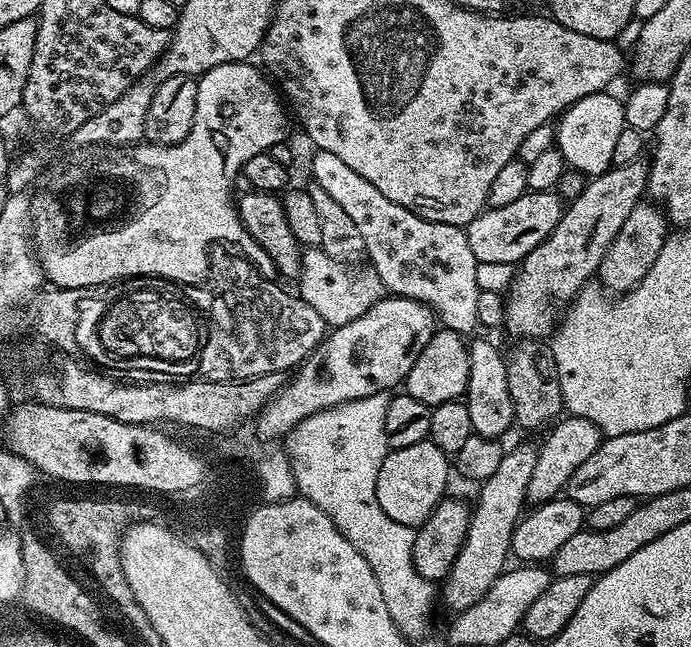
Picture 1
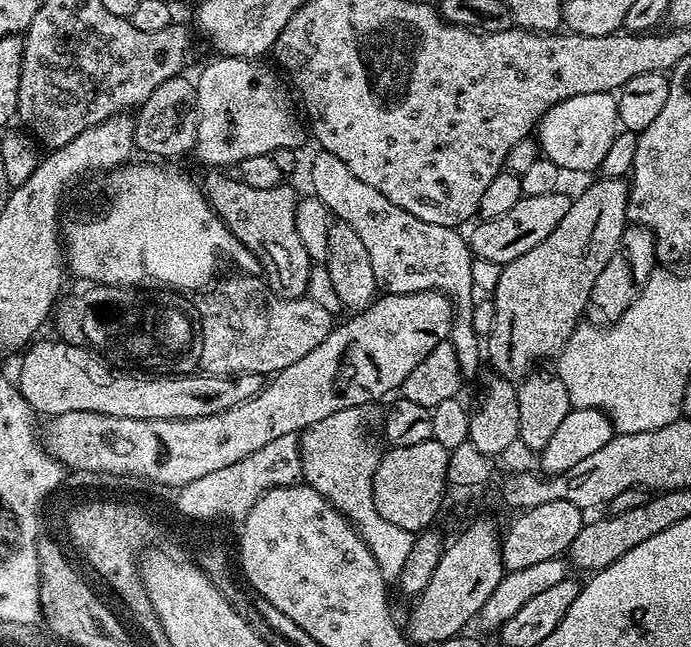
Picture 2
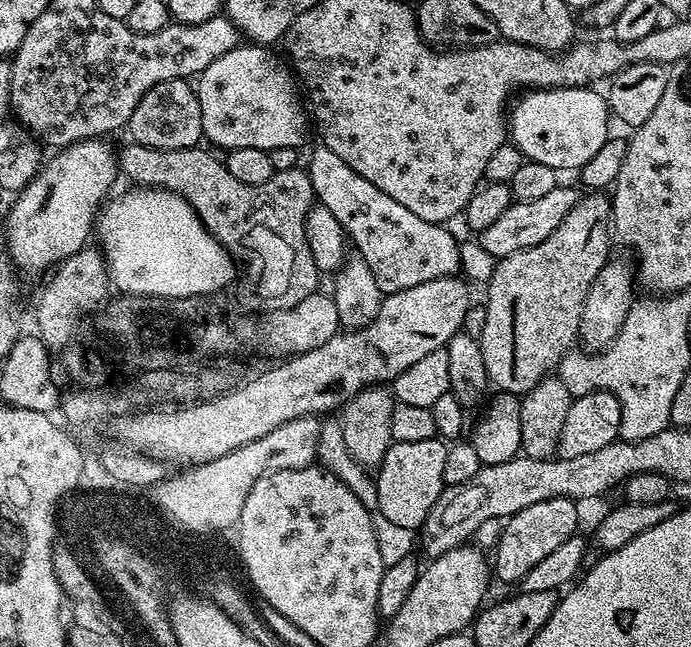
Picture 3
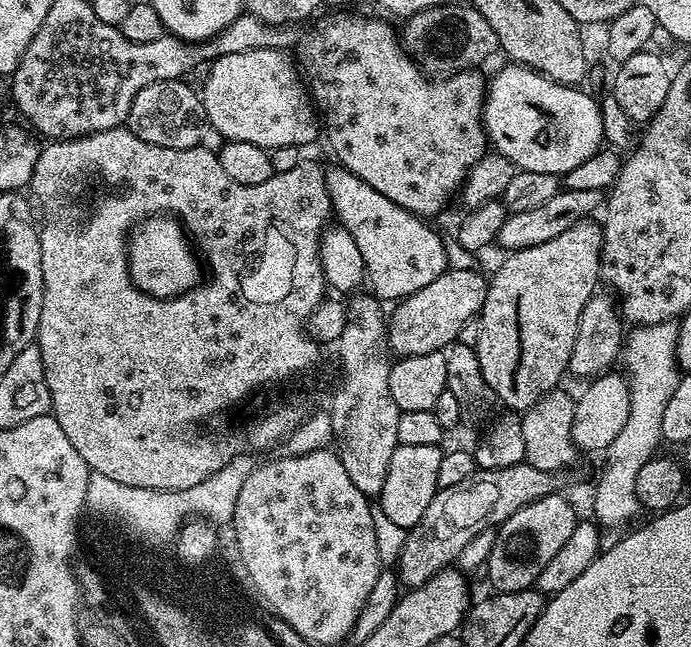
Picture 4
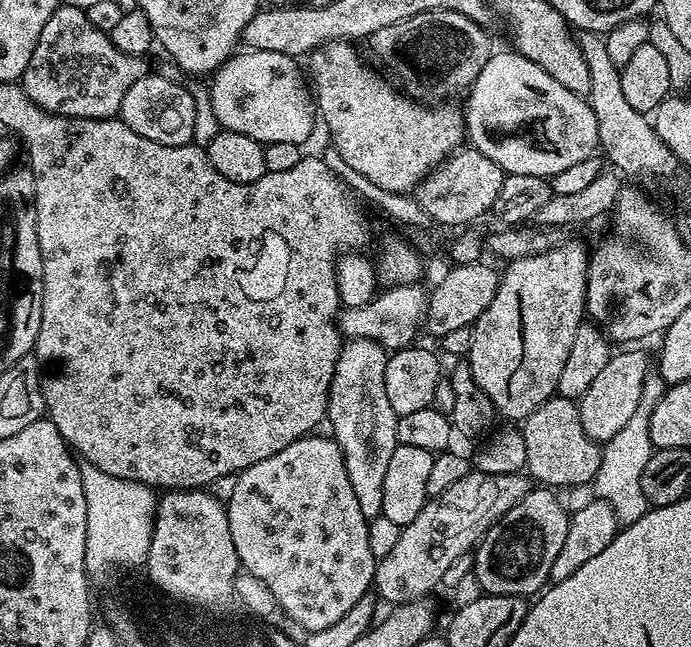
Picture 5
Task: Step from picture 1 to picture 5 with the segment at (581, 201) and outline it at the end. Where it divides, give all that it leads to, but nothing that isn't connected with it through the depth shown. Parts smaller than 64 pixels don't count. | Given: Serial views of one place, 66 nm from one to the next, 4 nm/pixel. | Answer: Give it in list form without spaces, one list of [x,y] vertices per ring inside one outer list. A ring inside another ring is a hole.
[[[565,239],[557,244],[556,247],[546,250],[537,256],[527,256],[526,258],[507,261],[505,268],[508,269],[503,269],[500,272],[500,285],[494,294],[494,302],[490,302],[490,306],[486,306],[486,310],[482,310],[482,314],[477,318],[476,323],[472,325],[470,350],[466,357],[466,363],[470,366],[478,386],[482,386],[486,398],[490,398],[490,402],[494,402],[497,413],[503,419],[504,416],[508,419],[505,421],[522,422],[530,414],[534,414],[534,410],[538,410],[538,406],[542,406],[542,402],[546,402],[551,396],[557,395],[558,378],[562,378],[562,366],[566,366],[566,358],[570,358],[570,346],[574,346],[574,334],[578,334],[580,325],[585,323],[586,309],[584,299],[586,298],[586,286],[588,285],[588,257],[590,255],[590,248],[589,245],[579,244],[576,240],[567,240]]]

